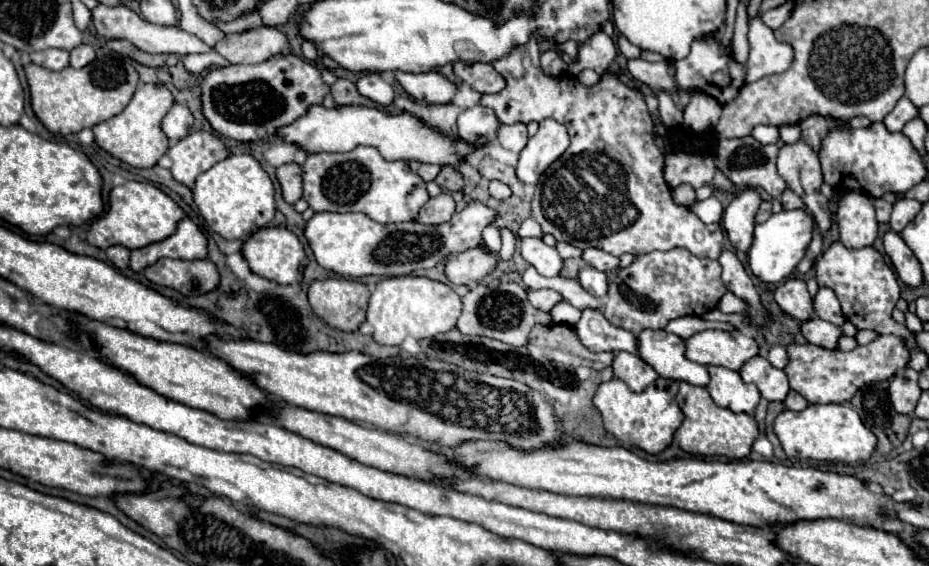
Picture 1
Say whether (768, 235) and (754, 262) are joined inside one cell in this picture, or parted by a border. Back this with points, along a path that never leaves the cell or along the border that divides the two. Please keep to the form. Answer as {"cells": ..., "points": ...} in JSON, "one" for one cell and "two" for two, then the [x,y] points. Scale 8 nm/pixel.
{"cells":"one","points":[[763,249]]}

